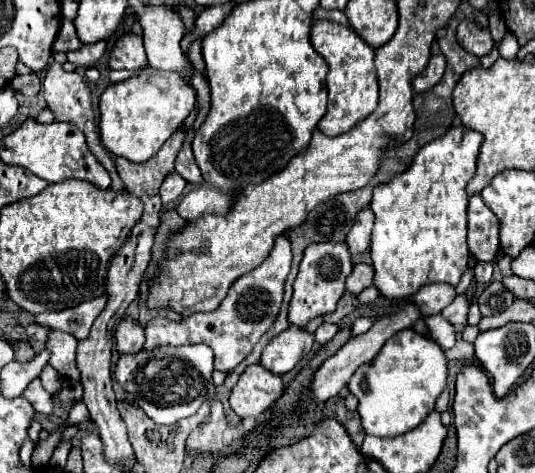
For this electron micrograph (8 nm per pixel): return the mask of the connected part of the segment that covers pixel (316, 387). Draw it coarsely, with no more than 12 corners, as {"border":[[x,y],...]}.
{"border":[[415,305],[379,319],[319,367],[311,401],[325,403],[383,343],[411,327]]}

